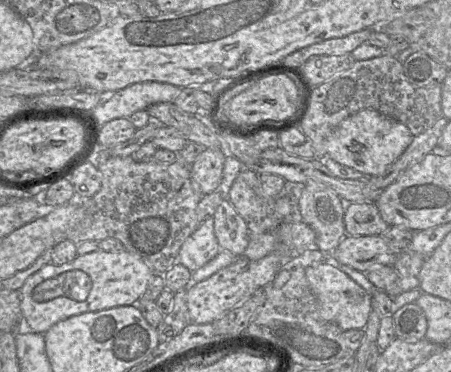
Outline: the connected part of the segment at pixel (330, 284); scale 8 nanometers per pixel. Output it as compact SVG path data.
M320 263L306 269L306 278L318 301L322 319L342 329L364 329L372 309L372 295L347 274L329 263Z

